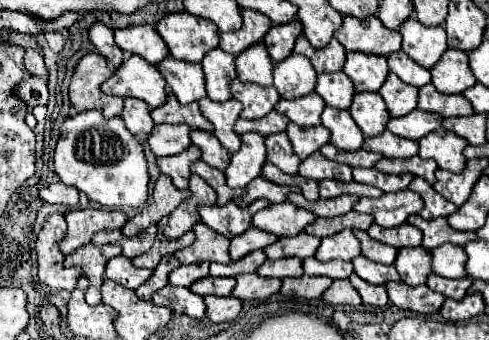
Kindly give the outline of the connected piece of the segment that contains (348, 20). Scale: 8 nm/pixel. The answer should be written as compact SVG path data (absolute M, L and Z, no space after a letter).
M344 17L342 29L334 33L346 51L362 51L374 55L390 55L400 49L402 35L386 29L378 17Z

